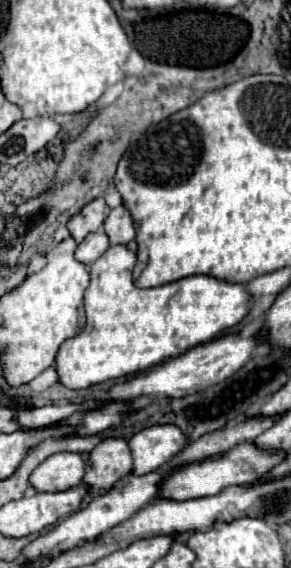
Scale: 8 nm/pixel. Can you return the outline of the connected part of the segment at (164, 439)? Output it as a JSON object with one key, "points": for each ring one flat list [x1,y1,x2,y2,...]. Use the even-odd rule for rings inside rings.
{"points":[[157,425,135,433,129,439,133,457,131,473,153,473,159,465,165,465,183,449,183,441,185,437,175,425]]}

